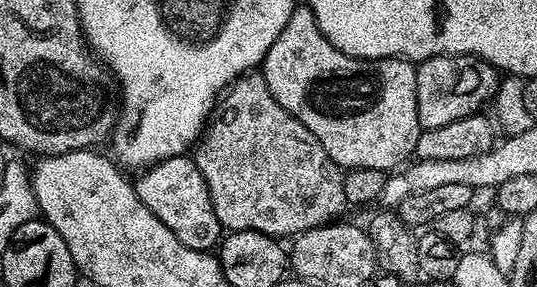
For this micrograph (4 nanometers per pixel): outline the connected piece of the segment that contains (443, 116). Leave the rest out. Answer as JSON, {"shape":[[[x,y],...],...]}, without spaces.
{"shape":[[[441,55],[426,59],[417,64],[416,73],[416,105],[418,106],[418,122],[423,128],[452,125],[452,121],[460,121],[469,115],[479,114],[482,106],[489,104],[498,91],[500,72],[488,61],[477,59],[474,55]]]}

